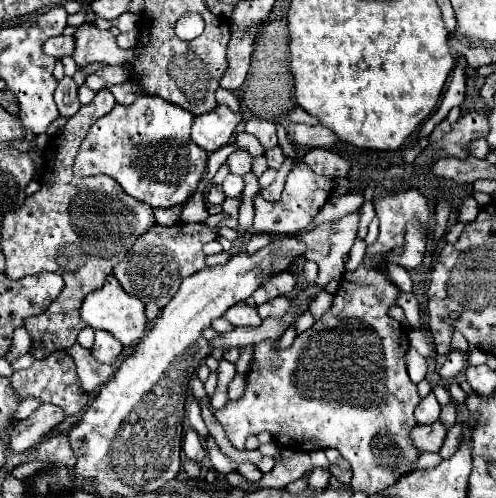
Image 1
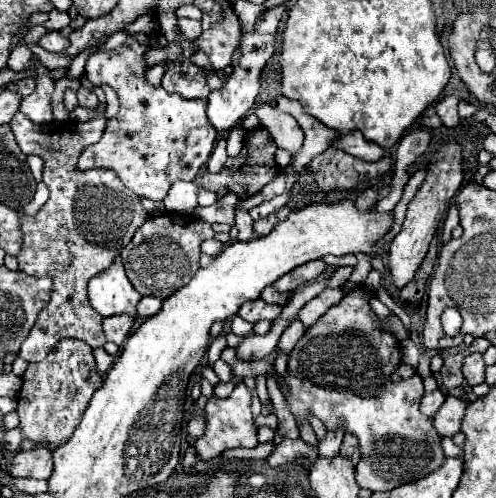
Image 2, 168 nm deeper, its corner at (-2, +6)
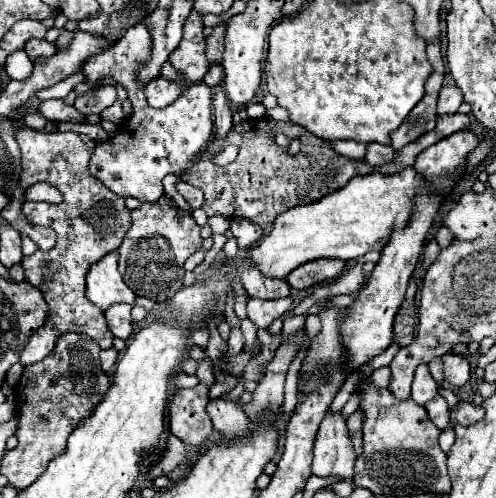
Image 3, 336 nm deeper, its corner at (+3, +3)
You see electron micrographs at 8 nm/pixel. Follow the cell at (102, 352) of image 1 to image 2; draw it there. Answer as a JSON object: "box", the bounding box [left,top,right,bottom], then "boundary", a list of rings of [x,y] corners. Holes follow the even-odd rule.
{"box":[104,314,136,346],"boundary":[[[116,314],[114,318],[104,318],[104,334],[110,342],[122,346],[128,338],[136,318],[128,318],[128,314]]]}

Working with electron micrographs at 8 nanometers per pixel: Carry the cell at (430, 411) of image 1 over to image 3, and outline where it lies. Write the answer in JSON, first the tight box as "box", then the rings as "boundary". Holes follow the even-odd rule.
{"box":[425,395,449,429],"boundary":[[[437,395],[435,399],[427,401],[425,403],[425,409],[429,413],[429,419],[439,427],[439,429],[445,429],[447,423],[449,423],[449,407],[445,403],[445,399],[441,395]]]}

